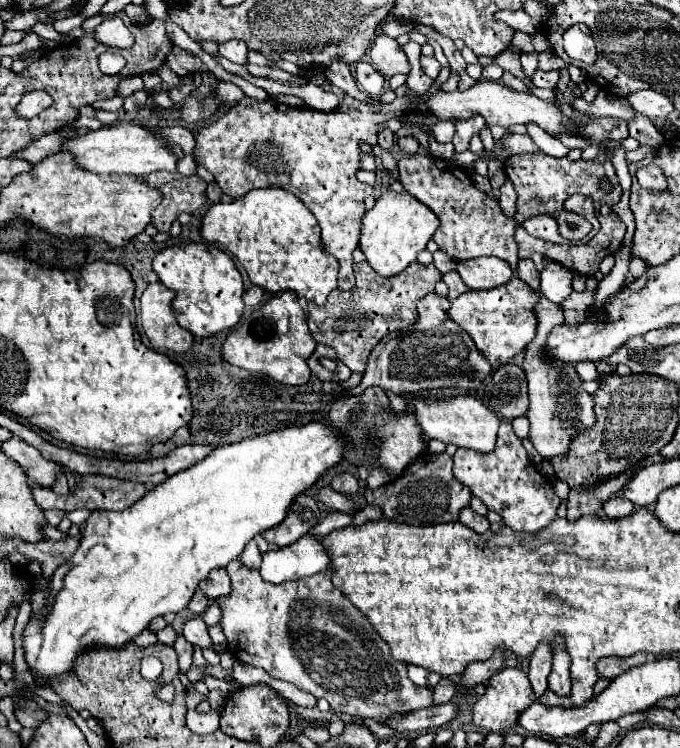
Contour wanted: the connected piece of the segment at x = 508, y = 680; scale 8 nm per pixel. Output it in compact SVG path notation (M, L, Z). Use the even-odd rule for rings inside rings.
M503 668L499 670L487 684L487 690L483 696L479 696L479 700L473 706L473 722L489 732L501 732L501 730L509 730L517 724L517 716L521 710L525 710L529 704L533 704L535 696L529 684L529 678L523 670L519 668Z

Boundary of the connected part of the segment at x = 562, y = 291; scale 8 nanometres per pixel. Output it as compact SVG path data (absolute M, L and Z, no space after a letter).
M549 260L545 264L545 268L541 270L541 286L539 286L539 290L545 294L547 300L551 300L559 308L563 308L561 306L563 300L573 292L571 280L573 280L573 272L569 272L561 264Z

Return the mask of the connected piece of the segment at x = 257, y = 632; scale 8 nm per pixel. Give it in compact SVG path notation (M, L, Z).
M241 560L231 562L227 572L233 590L217 604L223 610L227 648L237 660L259 666L269 676L291 682L317 698L327 698L335 714L383 722L395 714L435 706L433 692L409 680L407 664L391 656L389 644L331 584L333 570L285 584L265 582L259 570L245 568Z

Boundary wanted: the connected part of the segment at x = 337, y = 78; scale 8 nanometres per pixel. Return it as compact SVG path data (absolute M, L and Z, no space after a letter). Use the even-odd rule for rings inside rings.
M335 58L333 64L325 70L325 76L327 76L327 80L329 80L333 86L341 88L341 90L347 92L349 96L369 104L376 104L375 99L371 98L370 95L363 94L363 92L357 90L357 84L355 84L355 80L353 80L353 76L351 76L351 66L349 66L347 62L341 62L339 58Z

